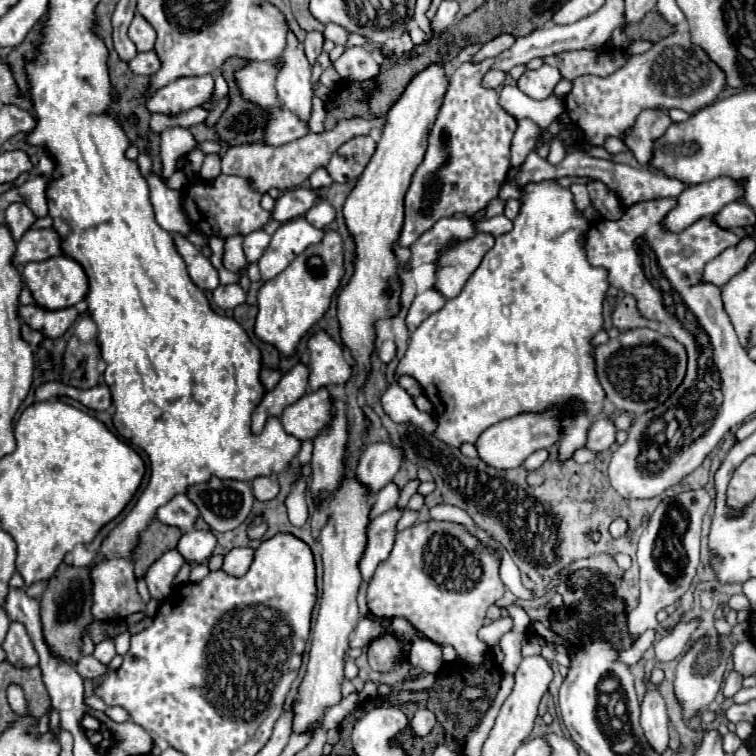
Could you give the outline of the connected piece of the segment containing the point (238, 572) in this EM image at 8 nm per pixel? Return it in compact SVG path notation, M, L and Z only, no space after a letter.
M234 548L224 556L222 570L226 574L230 574L230 576L240 578L240 576L244 576L248 572L252 560L254 560L254 550L252 548Z

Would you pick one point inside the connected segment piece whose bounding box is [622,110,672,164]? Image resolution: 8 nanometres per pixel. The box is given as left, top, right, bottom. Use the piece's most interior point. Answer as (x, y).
(649, 124)

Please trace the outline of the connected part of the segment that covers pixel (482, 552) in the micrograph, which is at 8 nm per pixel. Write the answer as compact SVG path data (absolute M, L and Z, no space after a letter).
M428 520L396 534L390 556L378 564L368 586L368 608L378 618L406 618L420 634L450 644L458 656L478 666L488 646L478 638L488 606L504 594L498 568L502 554L484 546L462 524Z

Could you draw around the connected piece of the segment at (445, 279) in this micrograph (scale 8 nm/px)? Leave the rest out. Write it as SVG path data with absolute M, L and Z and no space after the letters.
M476 232L470 240L454 242L450 248L440 250L436 258L436 284L434 288L446 298L454 298L464 288L466 280L480 266L484 254L492 248L494 238L484 232Z

